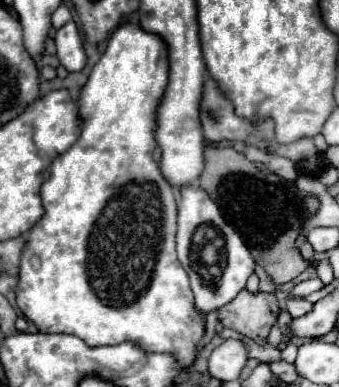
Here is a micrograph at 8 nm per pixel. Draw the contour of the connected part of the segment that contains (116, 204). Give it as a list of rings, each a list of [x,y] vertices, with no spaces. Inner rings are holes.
[[[121,23],[109,43],[97,65],[93,67],[87,85],[83,87],[79,95],[79,115],[83,119],[81,135],[71,145],[69,151],[55,157],[51,163],[51,175],[41,187],[41,199],[45,215],[33,225],[29,231],[29,239],[21,253],[21,265],[19,265],[19,283],[17,283],[17,305],[19,309],[39,327],[41,333],[69,333],[83,339],[89,347],[101,347],[101,345],[119,345],[123,341],[133,341],[141,347],[145,353],[171,353],[177,359],[179,367],[191,369],[195,363],[195,357],[199,355],[197,343],[205,335],[205,315],[195,309],[193,291],[189,285],[189,275],[183,269],[183,265],[177,259],[175,251],[175,233],[177,233],[177,203],[175,203],[175,189],[167,183],[163,177],[157,161],[153,159],[155,151],[155,129],[157,129],[157,107],[165,95],[169,83],[169,53],[167,43],[139,25]]]

